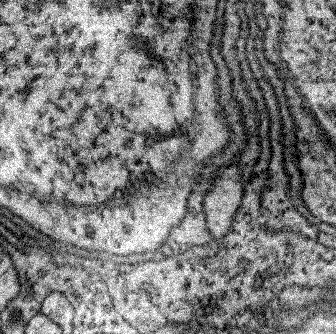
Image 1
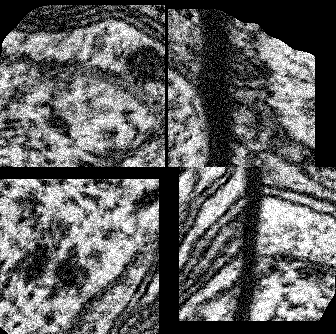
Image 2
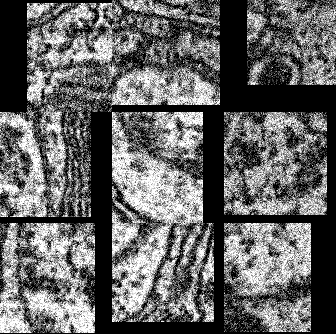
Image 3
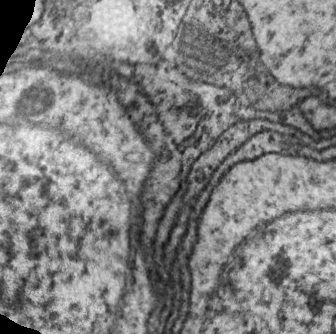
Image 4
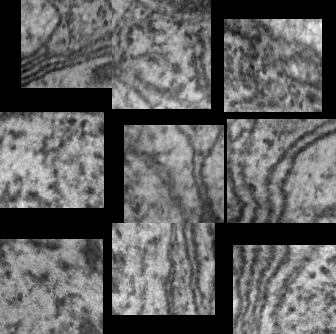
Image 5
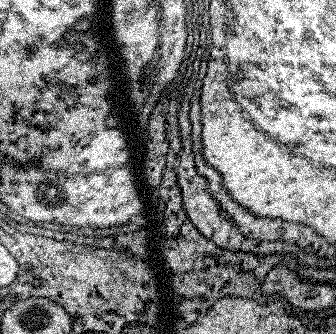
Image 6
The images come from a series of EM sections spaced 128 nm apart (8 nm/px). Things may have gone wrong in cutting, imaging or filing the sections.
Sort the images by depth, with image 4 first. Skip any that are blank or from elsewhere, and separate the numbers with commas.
4, 6, 3, 2, 5, 1

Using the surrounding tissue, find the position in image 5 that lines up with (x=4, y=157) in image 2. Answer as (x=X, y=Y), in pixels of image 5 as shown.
(x=5, y=266)

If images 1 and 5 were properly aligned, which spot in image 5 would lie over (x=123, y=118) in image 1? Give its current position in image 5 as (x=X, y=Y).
(x=139, y=222)

